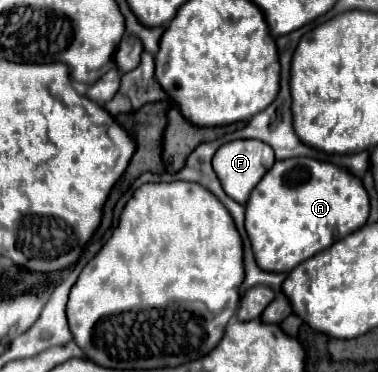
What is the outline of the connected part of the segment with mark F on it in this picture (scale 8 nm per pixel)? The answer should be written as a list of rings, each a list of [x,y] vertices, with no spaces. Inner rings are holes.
[[[242,139],[242,141],[230,141],[222,145],[212,159],[212,167],[222,183],[222,189],[232,197],[236,203],[244,205],[250,197],[250,191],[256,187],[256,183],[264,177],[264,173],[274,165],[274,153],[270,145],[264,145],[256,139]]]

